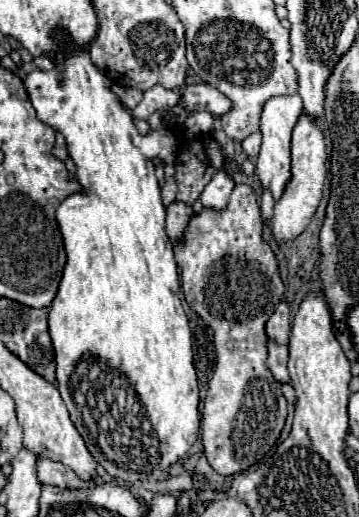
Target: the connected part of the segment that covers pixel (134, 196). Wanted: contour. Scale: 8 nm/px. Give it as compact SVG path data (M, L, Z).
M66 48L56 54L54 60L54 70L44 72L30 72L24 80L26 92L30 96L30 102L38 114L38 120L50 126L52 130L60 132L68 144L68 154L76 164L76 176L78 184L82 186L80 192L70 194L56 210L56 222L64 240L64 250L66 250L66 264L62 272L62 280L56 292L56 298L50 304L48 312L48 326L52 332L52 346L54 346L54 360L56 360L56 380L58 380L58 390L60 396L70 412L70 418L84 438L90 454L94 460L114 478L118 480L160 480L168 478L168 470L174 462L178 462L190 446L196 442L198 432L200 432L200 418L198 418L198 380L196 380L196 370L192 362L192 332L188 328L188 318L182 310L180 304L180 280L178 280L178 270L174 262L174 252L172 252L172 242L166 234L166 208L162 204L160 196L160 184L154 176L154 158L160 158L162 162L170 164L176 160L176 136L170 130L160 130L160 132L148 132L140 134L134 118L128 108L124 108L122 100L112 92L112 82L104 72L92 62L88 48Z

